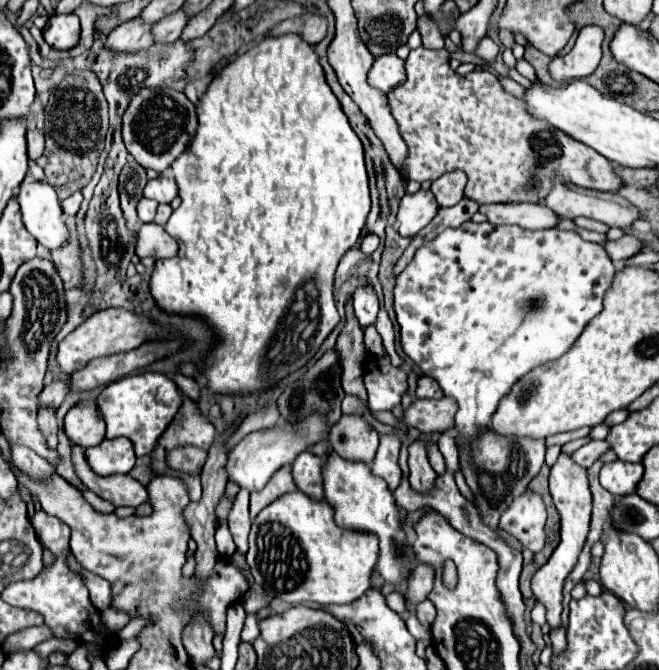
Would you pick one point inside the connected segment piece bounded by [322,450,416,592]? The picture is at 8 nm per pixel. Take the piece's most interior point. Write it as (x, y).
(362, 501)

